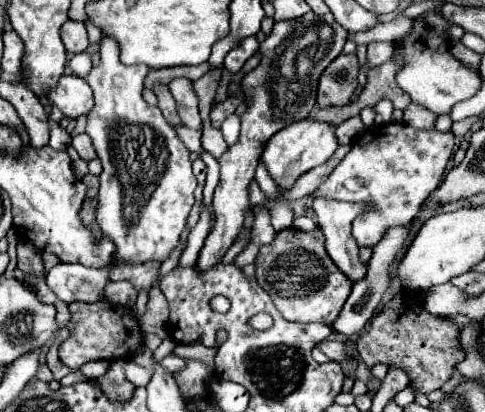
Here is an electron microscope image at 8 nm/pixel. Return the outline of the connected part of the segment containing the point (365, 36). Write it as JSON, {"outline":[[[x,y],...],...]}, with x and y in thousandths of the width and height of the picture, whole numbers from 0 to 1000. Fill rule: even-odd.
{"outline":[[[821,44],[804,58],[779,58],[775,68],[742,78],[742,83],[718,83],[718,97],[734,102],[734,107],[763,107],[763,102],[775,102],[775,97],[804,102],[804,97],[816,97],[816,92],[833,87],[837,78],[845,78],[845,58],[849,58],[849,49]]]}

